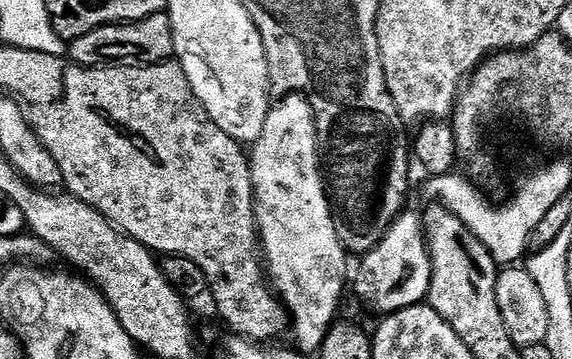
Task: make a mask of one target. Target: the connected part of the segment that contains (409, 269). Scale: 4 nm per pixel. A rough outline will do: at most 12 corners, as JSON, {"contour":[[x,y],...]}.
{"contour":[[401,212],[366,252],[358,297],[378,315],[422,304],[422,216]]}

